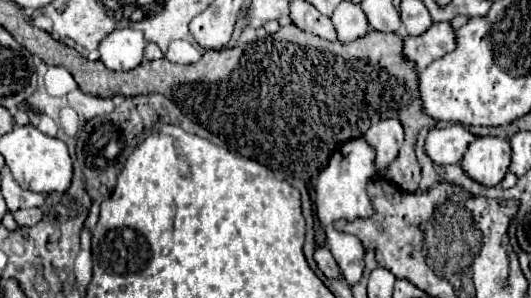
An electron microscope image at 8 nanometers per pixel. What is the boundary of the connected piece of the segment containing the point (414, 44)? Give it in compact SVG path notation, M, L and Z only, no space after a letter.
M436 22L428 32L420 36L408 36L404 40L404 58L416 64L416 70L422 72L430 62L442 58L456 46L456 30L450 22Z

